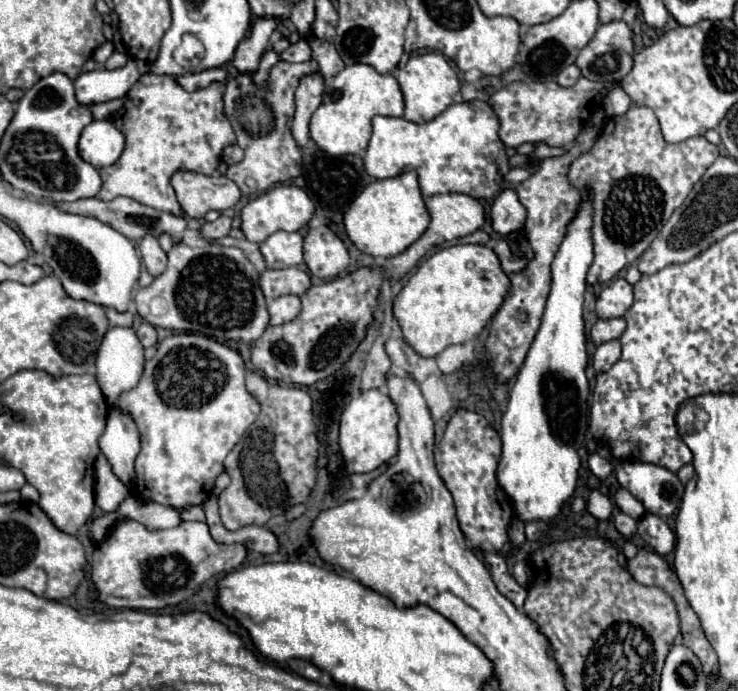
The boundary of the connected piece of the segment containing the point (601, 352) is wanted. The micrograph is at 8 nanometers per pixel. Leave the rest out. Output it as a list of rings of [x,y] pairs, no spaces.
[[[609,340],[601,344],[593,356],[593,368],[595,372],[607,372],[621,356],[621,344],[619,340]]]

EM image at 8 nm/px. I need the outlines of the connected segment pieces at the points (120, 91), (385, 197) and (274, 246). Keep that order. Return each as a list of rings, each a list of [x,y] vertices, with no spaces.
[[[129,58],[129,62],[119,70],[93,70],[85,72],[75,80],[75,96],[79,104],[91,106],[107,100],[115,100],[127,94],[127,88],[139,80],[149,66],[143,60]]]
[[[417,172],[371,182],[345,212],[349,240],[369,256],[397,256],[407,250],[429,226],[431,218],[417,184]]]
[[[275,232],[261,244],[263,262],[271,270],[299,266],[303,262],[303,234],[301,232]]]

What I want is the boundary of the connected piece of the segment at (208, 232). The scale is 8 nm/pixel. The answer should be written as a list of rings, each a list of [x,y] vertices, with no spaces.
[[[221,214],[215,222],[207,222],[201,230],[201,234],[207,238],[207,240],[215,240],[215,238],[223,238],[227,236],[231,230],[231,218]]]

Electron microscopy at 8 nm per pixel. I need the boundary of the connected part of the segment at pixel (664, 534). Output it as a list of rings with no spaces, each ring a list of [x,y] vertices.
[[[647,514],[643,520],[639,520],[639,536],[661,556],[669,554],[675,546],[675,534],[667,522],[655,514]]]

